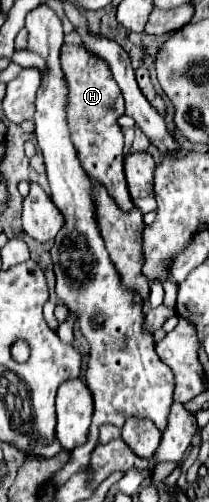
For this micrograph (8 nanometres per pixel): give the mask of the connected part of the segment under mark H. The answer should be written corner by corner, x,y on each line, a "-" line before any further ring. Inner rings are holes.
63,45
61,69
69,81
71,93
67,105
67,119
81,167
89,177
105,183
107,191
121,209
133,209
135,205
131,201
123,173
123,131
117,123
117,119
123,115
123,101
121,89
117,89
117,83
109,73
109,65
105,65
105,61
101,61
101,57
97,57
95,53
89,53
89,49
85,49
83,45

